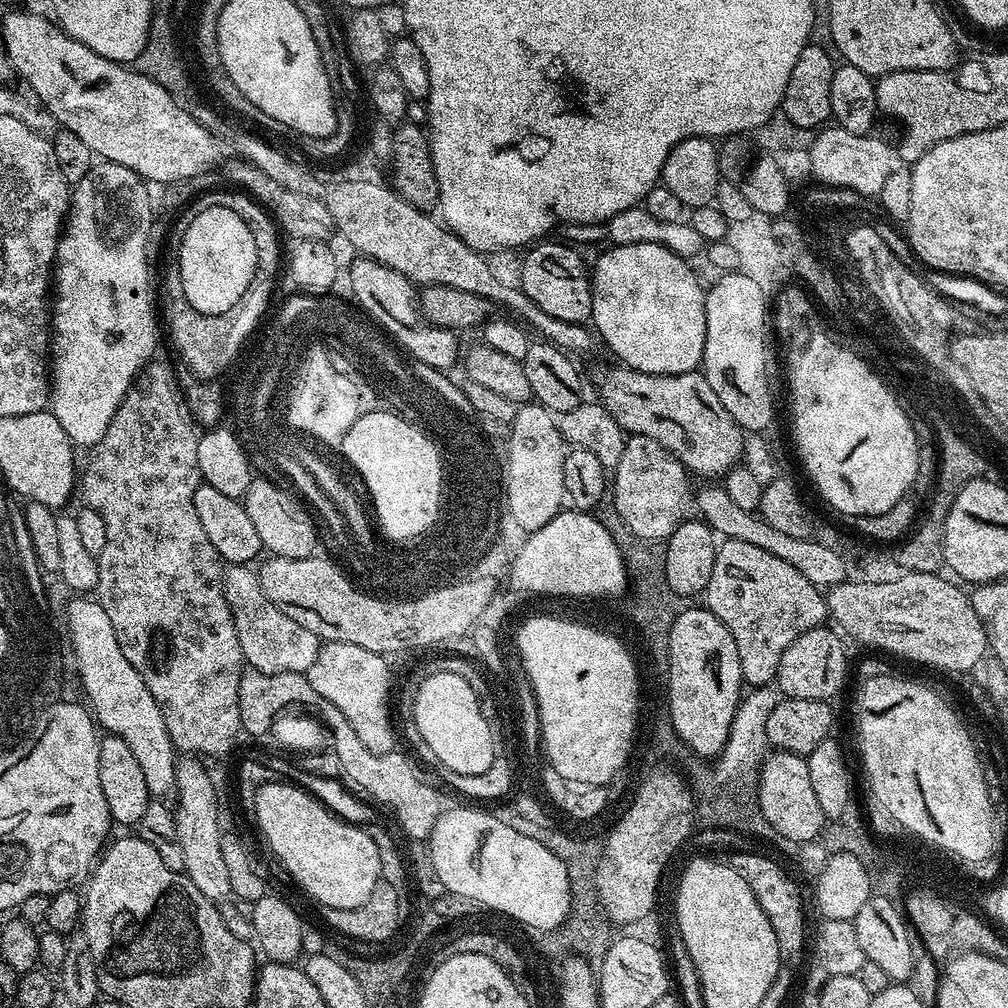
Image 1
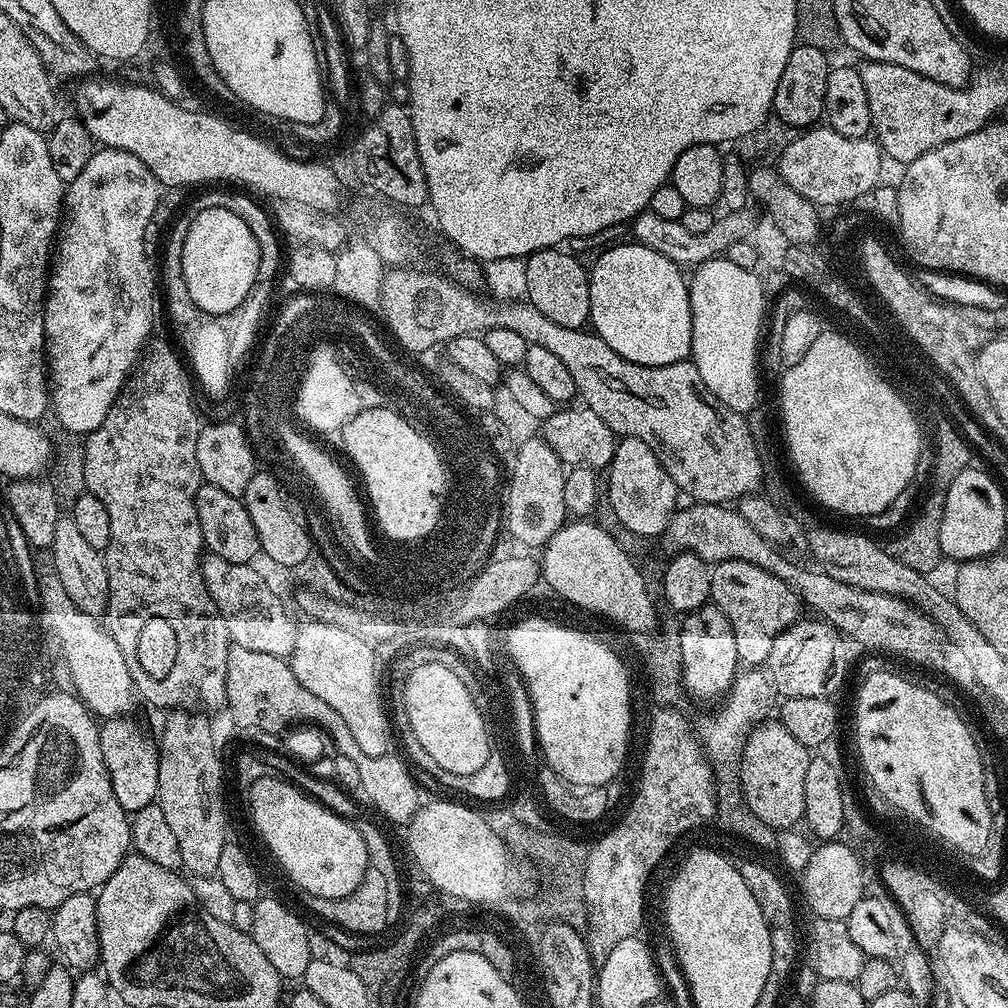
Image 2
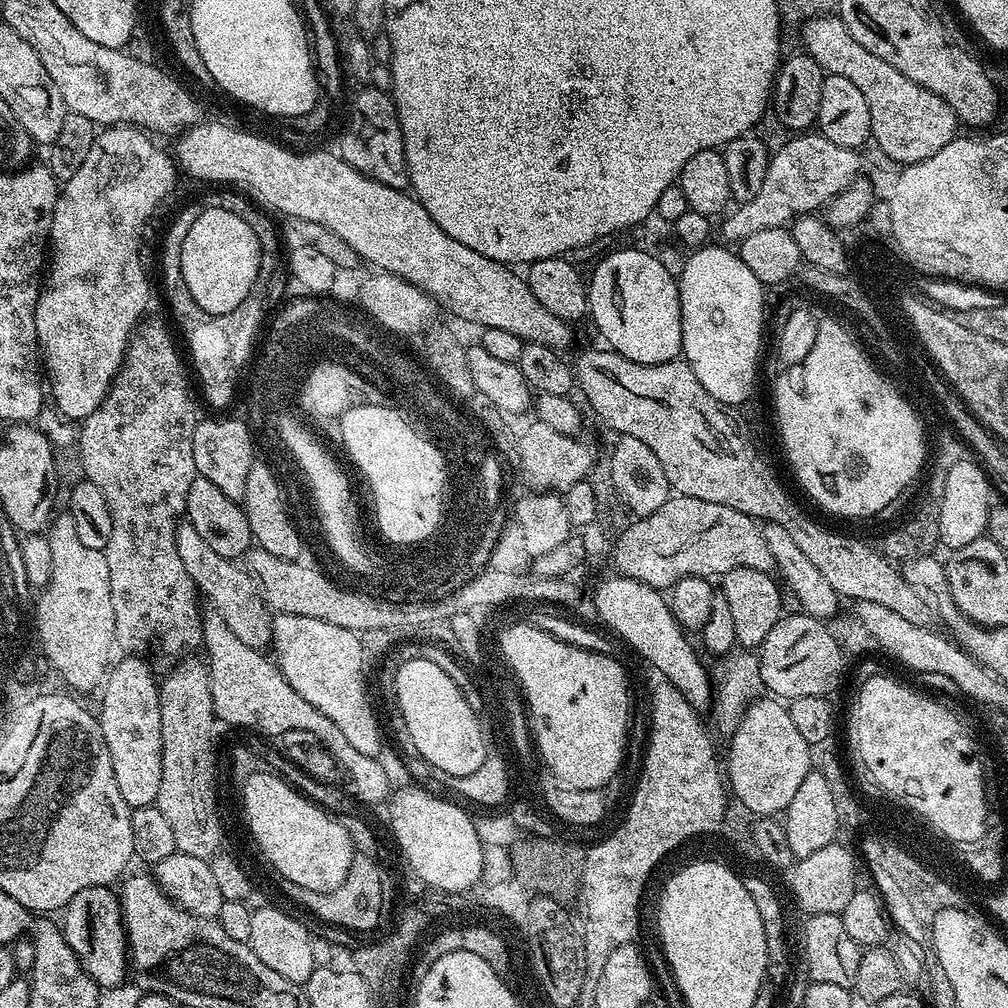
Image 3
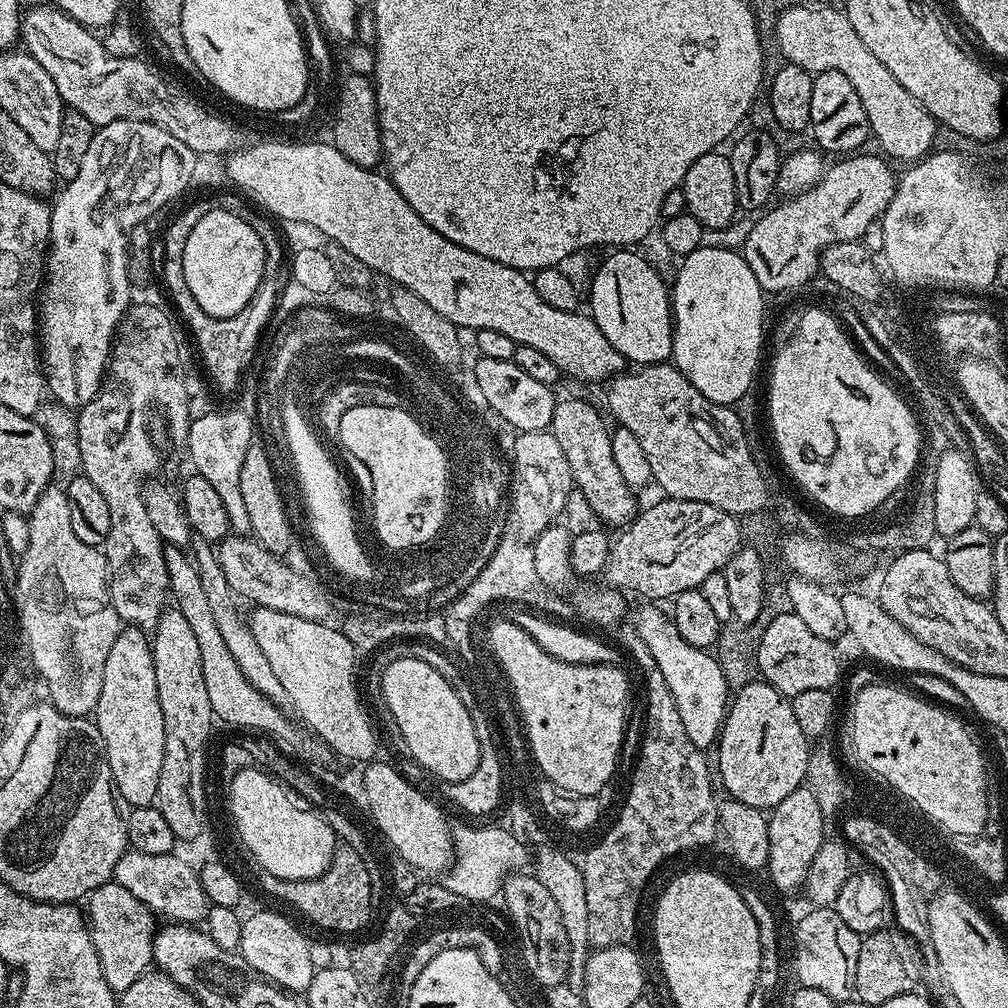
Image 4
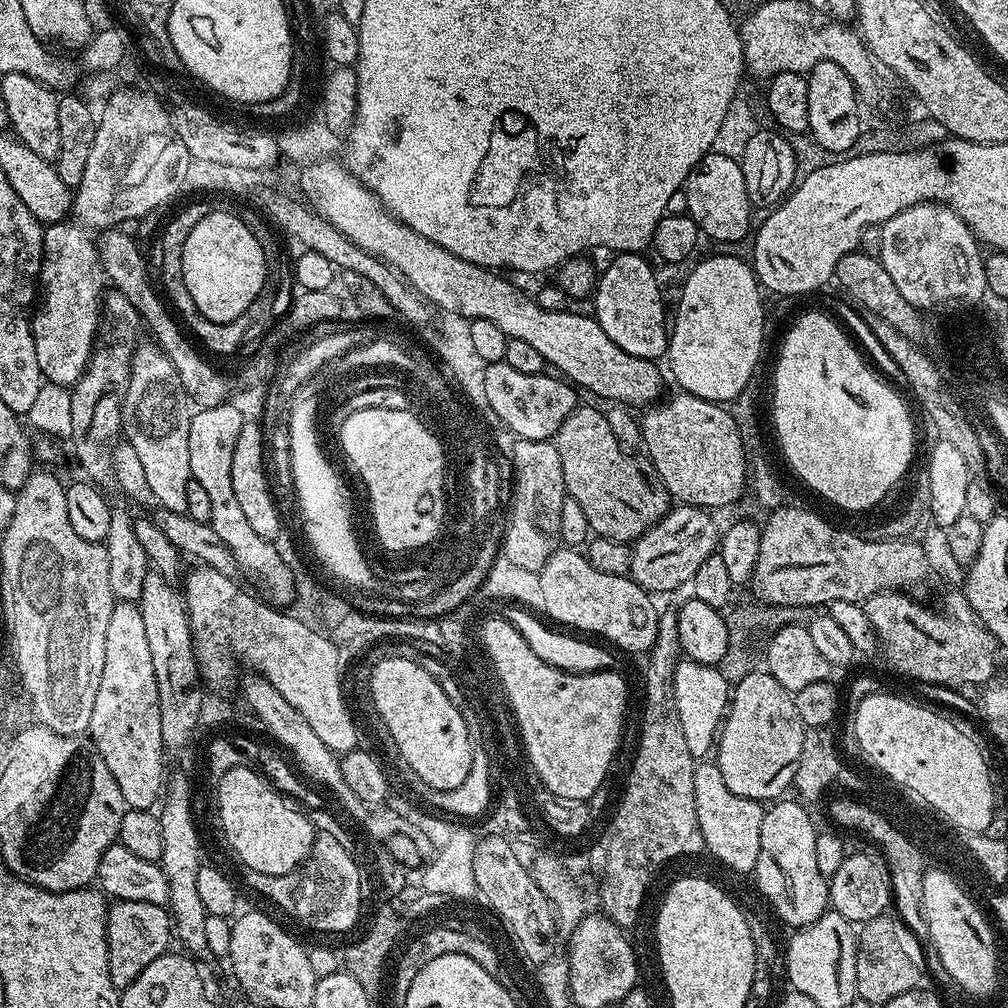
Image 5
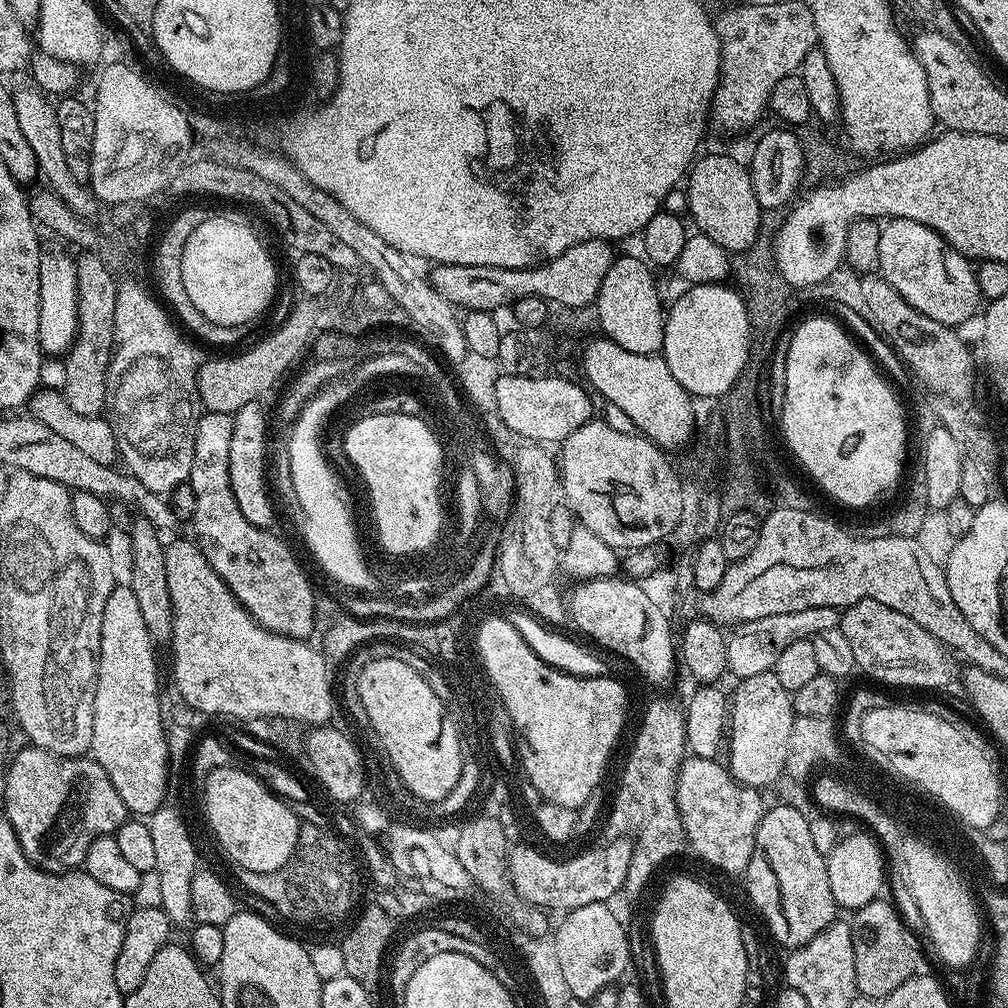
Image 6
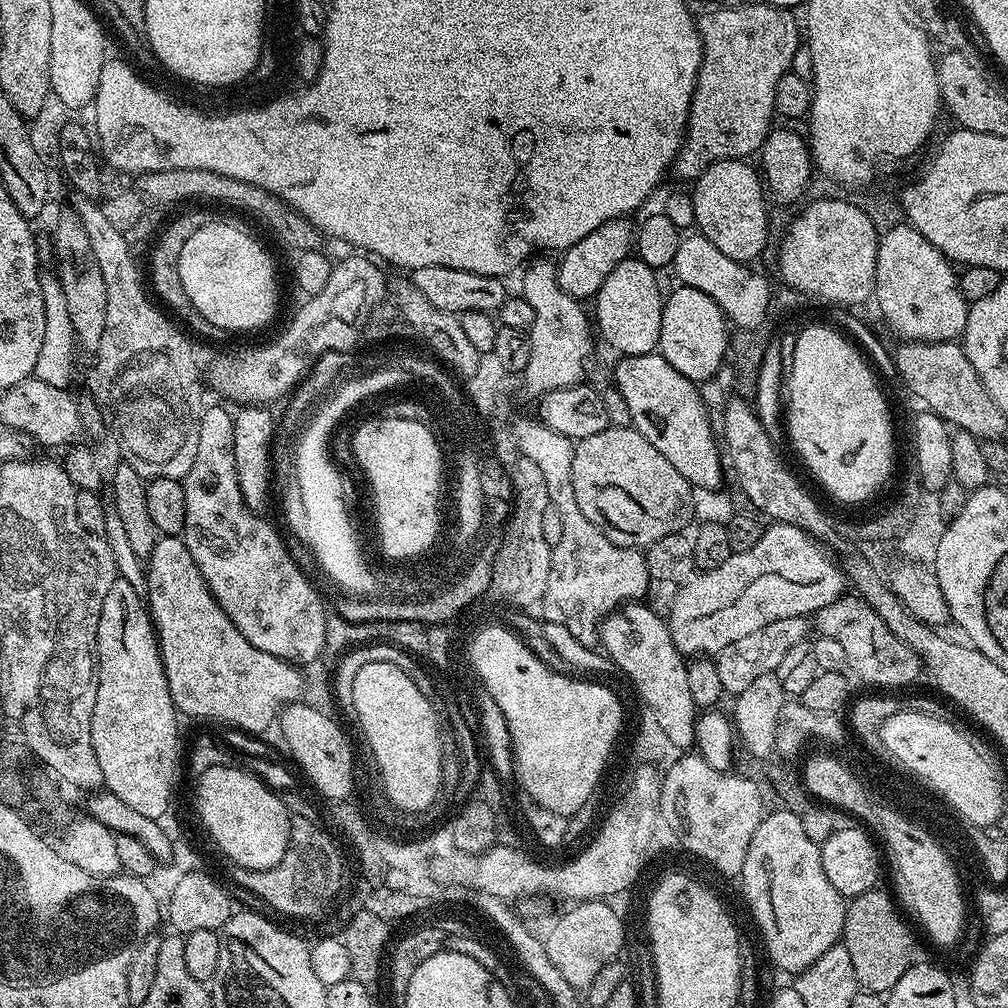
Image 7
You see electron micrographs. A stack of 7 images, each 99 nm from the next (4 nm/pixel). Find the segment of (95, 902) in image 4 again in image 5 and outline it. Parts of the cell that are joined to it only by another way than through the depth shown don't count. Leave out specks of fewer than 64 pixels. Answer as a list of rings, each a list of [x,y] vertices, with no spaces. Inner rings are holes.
[[[129,900],[115,901],[108,910],[108,965],[110,966],[110,982],[118,990],[126,989],[130,982],[154,962],[154,958],[169,951],[168,939],[173,939],[173,920],[169,909],[163,904],[154,902],[130,902]]]

